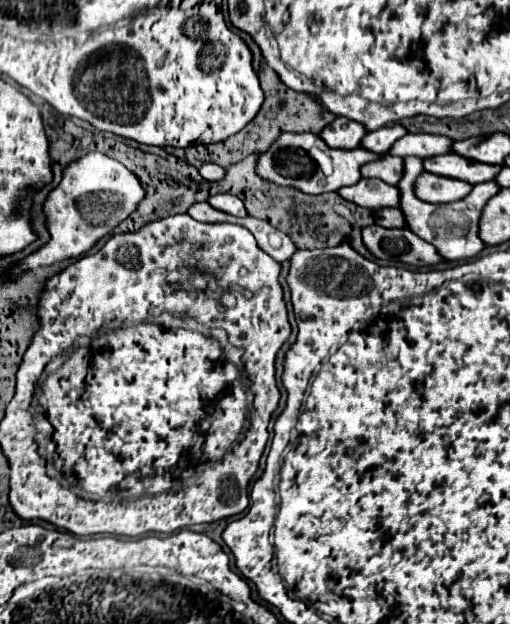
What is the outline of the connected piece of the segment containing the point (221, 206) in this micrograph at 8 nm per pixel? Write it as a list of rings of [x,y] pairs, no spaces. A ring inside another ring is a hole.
[[[216,194],[208,198],[208,204],[220,212],[232,214],[232,216],[246,216],[244,204],[240,198],[236,198],[234,194]]]

